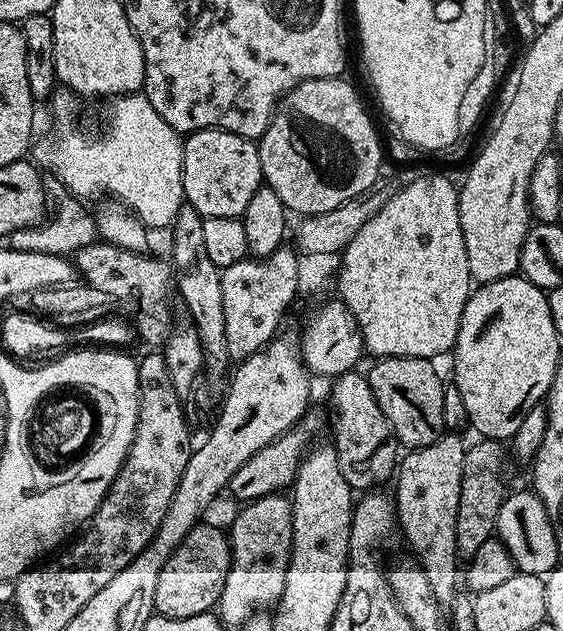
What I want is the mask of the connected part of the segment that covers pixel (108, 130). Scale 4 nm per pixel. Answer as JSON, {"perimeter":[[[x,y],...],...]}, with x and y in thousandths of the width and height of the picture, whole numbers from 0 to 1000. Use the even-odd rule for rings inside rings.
{"perimeter":[[[98,147],[94,162],[96,187],[110,195],[91,219],[59,227],[59,255],[76,271],[91,269],[133,314],[158,317],[165,307],[188,307],[181,311],[218,320],[268,366],[306,360],[327,325],[325,220],[270,171],[258,147],[208,151],[194,163],[195,182],[181,212],[151,212],[135,195],[124,193],[142,166],[130,147]]]}

